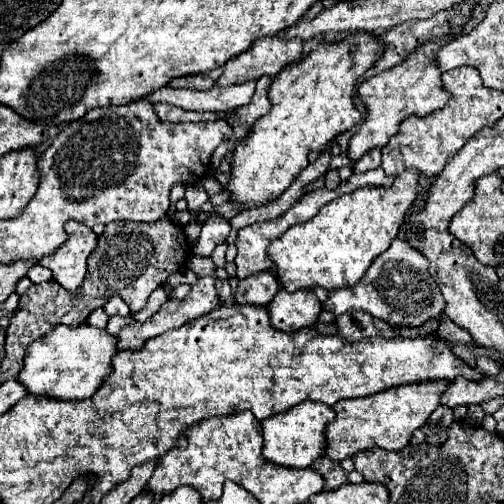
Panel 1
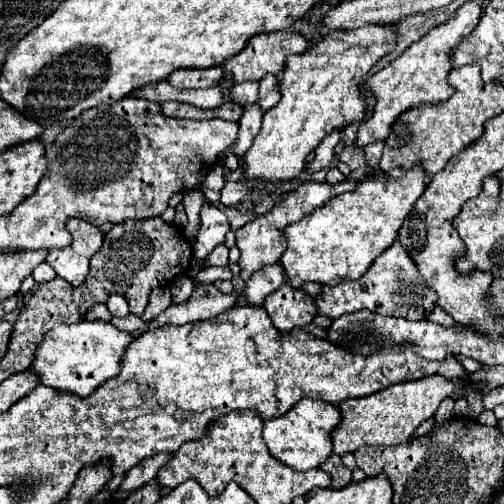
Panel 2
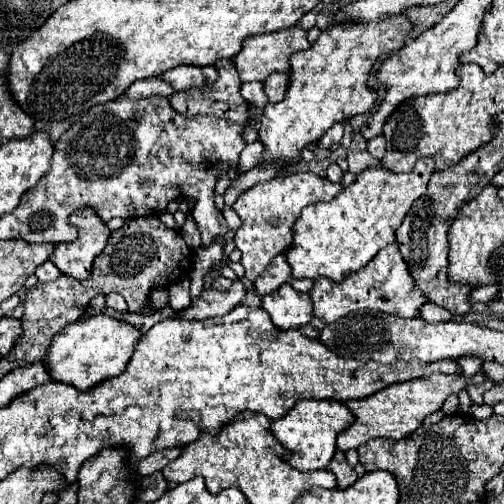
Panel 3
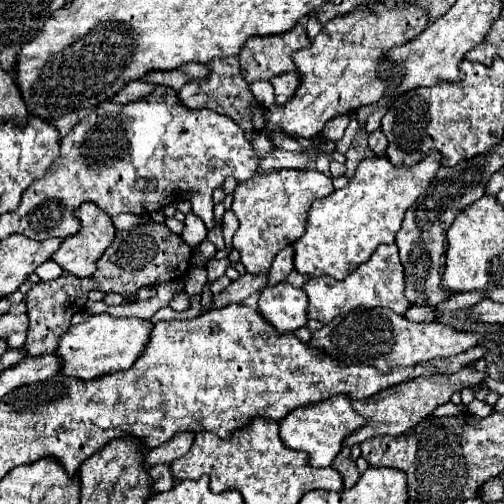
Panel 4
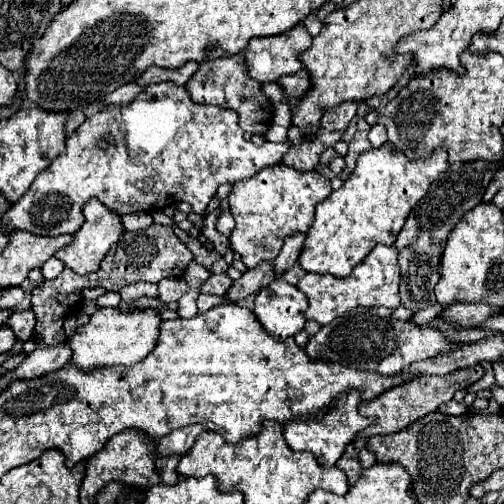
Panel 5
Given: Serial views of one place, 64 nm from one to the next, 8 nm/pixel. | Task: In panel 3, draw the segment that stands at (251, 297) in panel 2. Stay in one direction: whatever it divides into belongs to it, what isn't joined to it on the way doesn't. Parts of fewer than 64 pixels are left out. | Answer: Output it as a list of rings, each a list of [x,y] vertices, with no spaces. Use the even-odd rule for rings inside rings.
[[[280,254],[272,260],[272,264],[268,264],[268,268],[256,278],[254,282],[254,292],[262,298],[268,292],[274,292],[276,288],[280,288],[280,284],[286,284],[290,280],[290,270],[288,270],[288,262],[286,256]]]

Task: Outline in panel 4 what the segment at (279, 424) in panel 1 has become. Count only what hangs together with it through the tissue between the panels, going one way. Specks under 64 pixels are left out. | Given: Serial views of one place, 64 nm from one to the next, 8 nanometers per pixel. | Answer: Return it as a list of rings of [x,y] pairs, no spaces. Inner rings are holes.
[[[332,396],[328,400],[322,400],[320,404],[292,410],[278,424],[280,424],[280,438],[288,448],[304,450],[308,454],[310,466],[326,468],[326,466],[332,464],[336,454],[340,452],[342,442],[348,436],[348,432],[354,432],[354,430],[362,428],[364,418],[358,412],[352,410],[348,396]]]

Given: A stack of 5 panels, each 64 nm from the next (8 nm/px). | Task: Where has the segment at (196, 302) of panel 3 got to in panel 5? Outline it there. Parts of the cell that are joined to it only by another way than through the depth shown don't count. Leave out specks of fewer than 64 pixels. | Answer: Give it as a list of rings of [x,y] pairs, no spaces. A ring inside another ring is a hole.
[[[262,262],[258,268],[252,268],[252,270],[246,270],[234,284],[232,288],[226,292],[226,298],[230,302],[238,302],[250,294],[256,294],[260,292],[260,288],[268,286],[274,278],[274,272],[272,272],[272,262]]]

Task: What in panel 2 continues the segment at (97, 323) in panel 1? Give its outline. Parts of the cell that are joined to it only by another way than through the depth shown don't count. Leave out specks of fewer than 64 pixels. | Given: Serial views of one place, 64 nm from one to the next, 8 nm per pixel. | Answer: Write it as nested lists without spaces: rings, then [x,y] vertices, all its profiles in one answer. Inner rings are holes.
[[[96,304],[92,307],[91,313],[87,313],[85,319],[88,321],[103,320],[110,322],[113,316],[105,304]]]

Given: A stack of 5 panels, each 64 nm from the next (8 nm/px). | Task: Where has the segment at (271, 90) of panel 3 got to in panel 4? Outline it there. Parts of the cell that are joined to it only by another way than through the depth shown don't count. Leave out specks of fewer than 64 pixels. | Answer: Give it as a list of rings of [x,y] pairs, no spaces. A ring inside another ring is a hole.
[[[286,72],[286,74],[280,74],[280,76],[274,76],[270,80],[270,84],[274,86],[274,96],[276,96],[276,104],[284,104],[292,98],[292,94],[296,92],[298,84],[300,84],[300,78],[298,78],[298,72]]]

